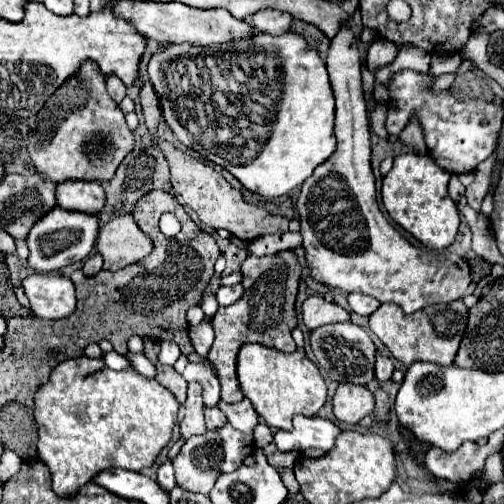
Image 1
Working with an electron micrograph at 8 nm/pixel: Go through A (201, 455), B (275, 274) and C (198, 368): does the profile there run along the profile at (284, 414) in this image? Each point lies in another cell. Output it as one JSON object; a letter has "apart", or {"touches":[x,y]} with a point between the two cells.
{"A":{"touches":[252,405]},"B":{"touches":[264,345]},"C":"apart"}

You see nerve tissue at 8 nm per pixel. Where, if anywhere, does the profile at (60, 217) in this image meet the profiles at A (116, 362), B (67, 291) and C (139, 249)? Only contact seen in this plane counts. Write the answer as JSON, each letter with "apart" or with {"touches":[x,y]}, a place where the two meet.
{"A":"apart","B":{"touches":[47,272]},"C":{"touches":[97,237]}}

